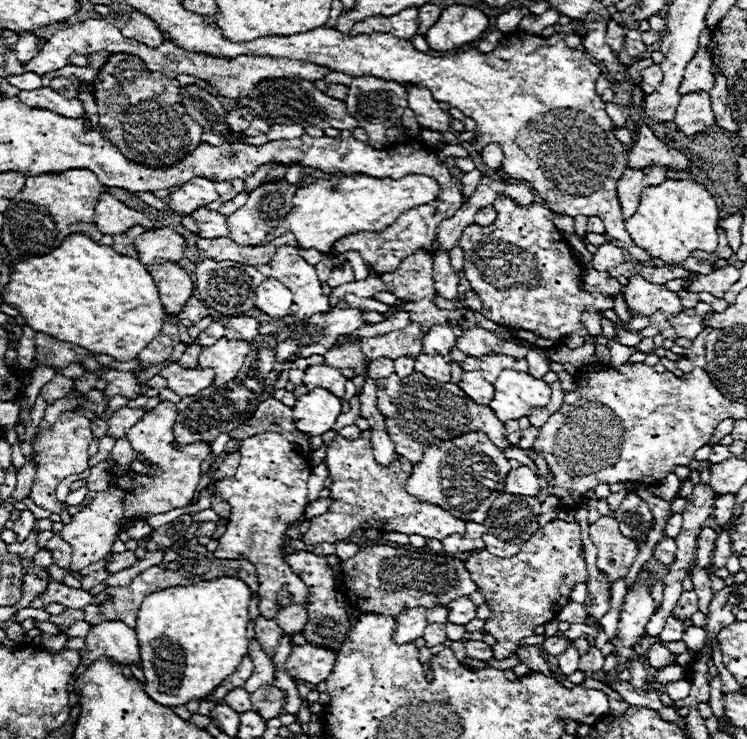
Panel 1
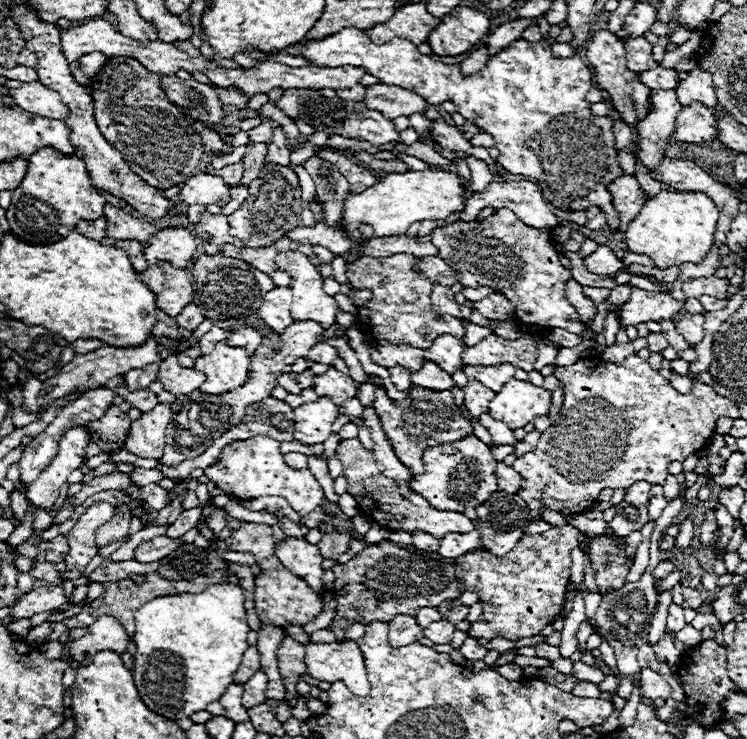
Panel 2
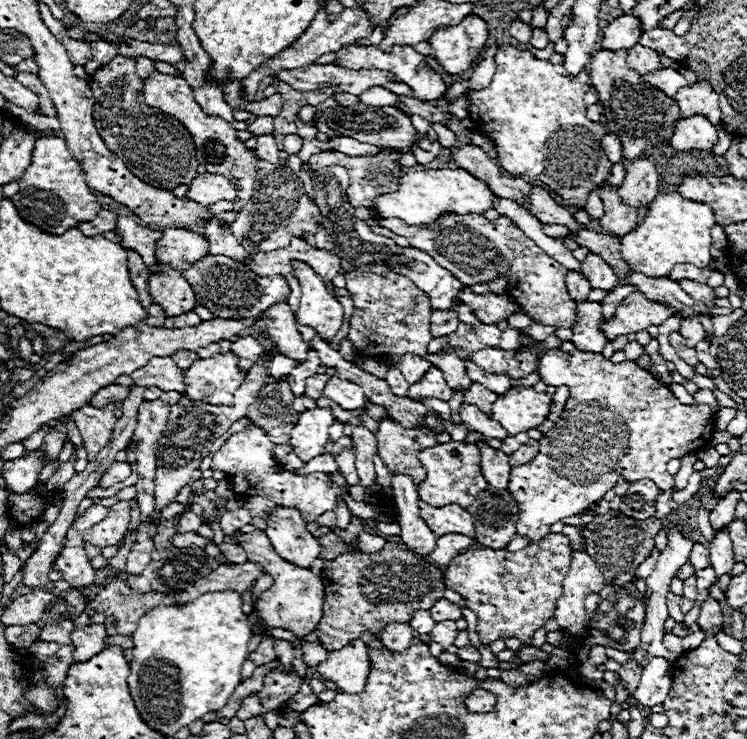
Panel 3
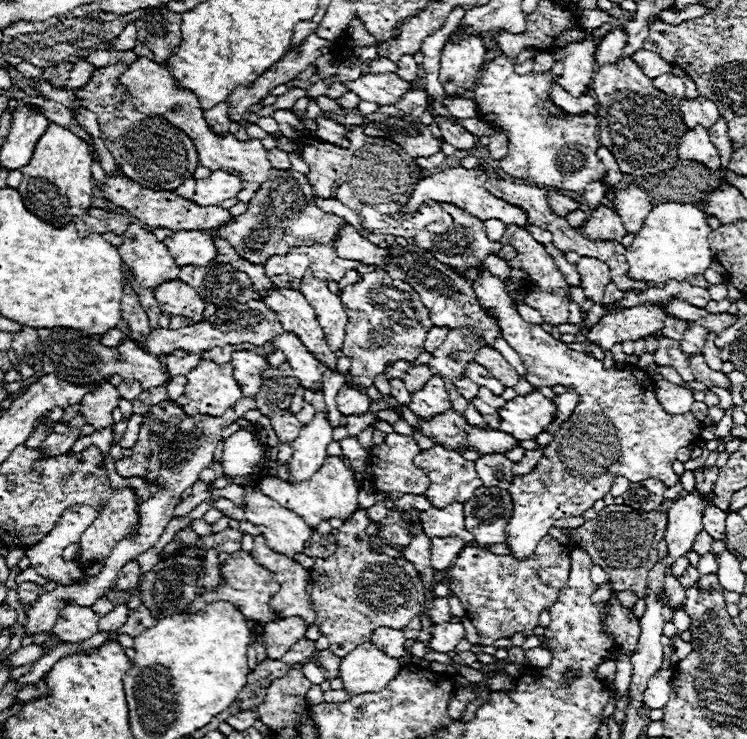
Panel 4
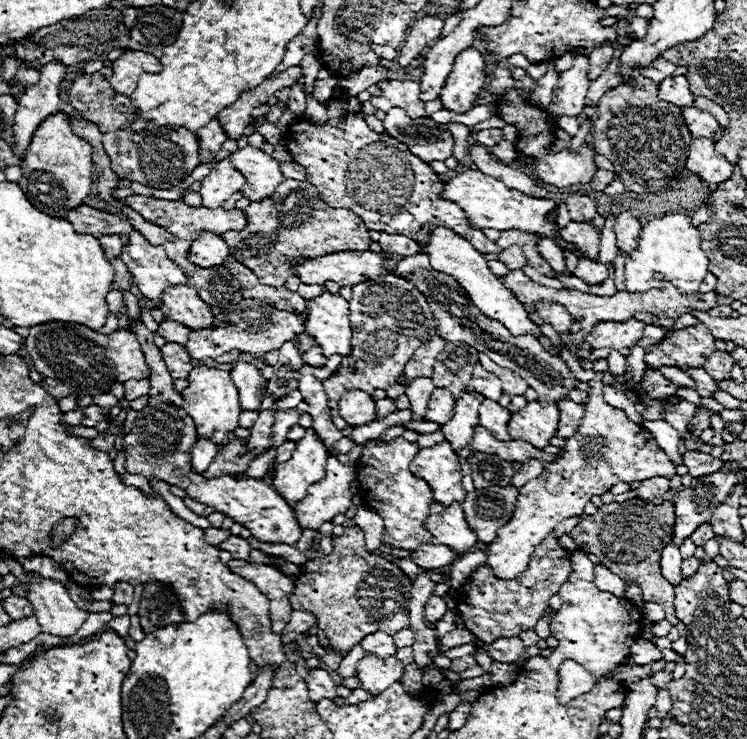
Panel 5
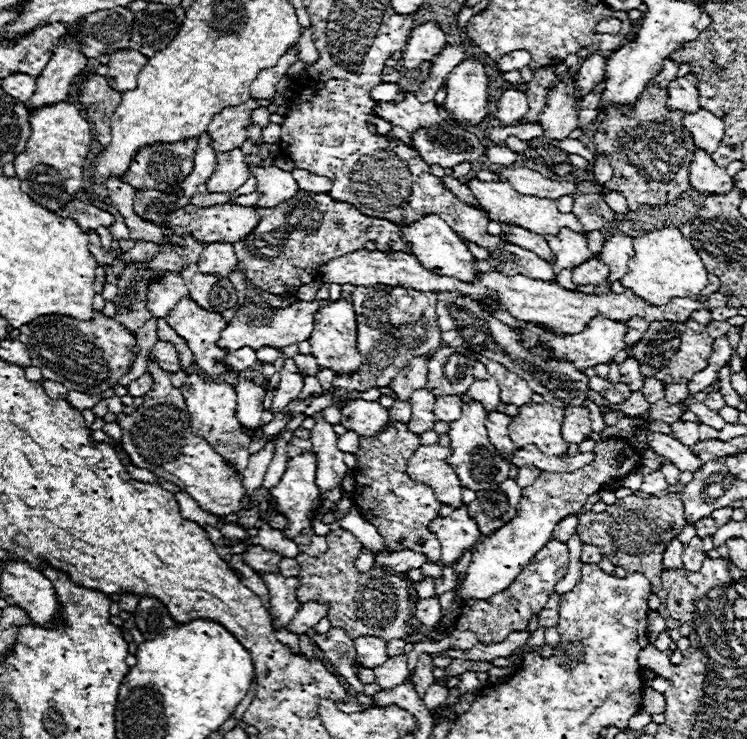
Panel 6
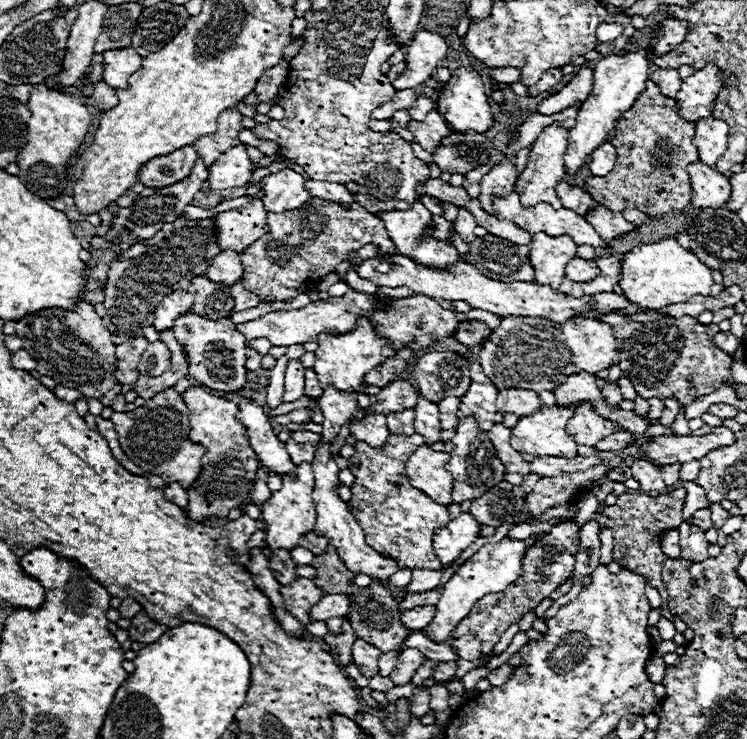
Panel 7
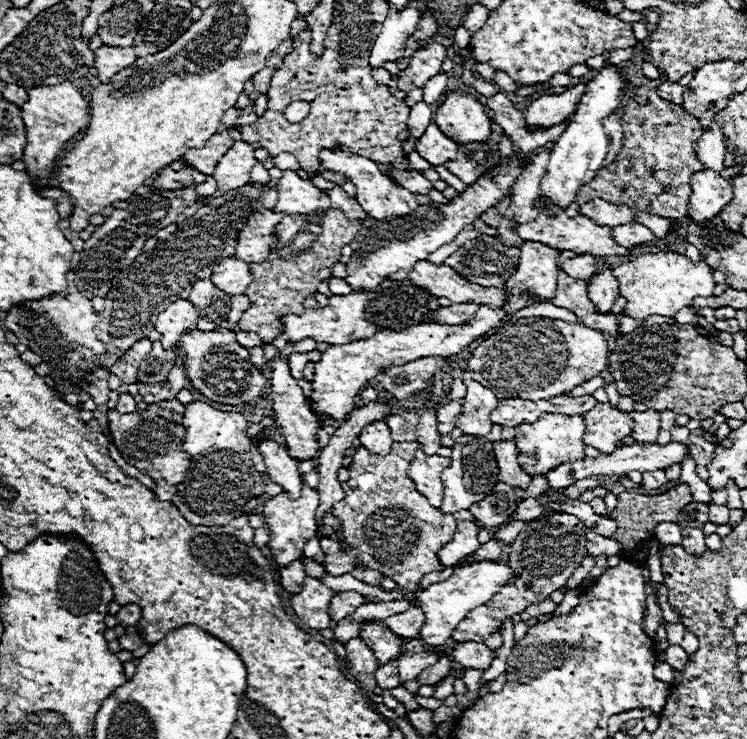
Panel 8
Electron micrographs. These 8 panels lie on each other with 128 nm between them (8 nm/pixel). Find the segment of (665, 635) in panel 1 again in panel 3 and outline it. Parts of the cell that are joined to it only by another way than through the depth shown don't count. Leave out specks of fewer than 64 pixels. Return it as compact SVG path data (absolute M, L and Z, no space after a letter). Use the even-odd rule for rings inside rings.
M672 592L666 594L668 612L670 612L670 616L672 616L676 622L682 622L682 620L684 620L684 614L680 612L680 600L682 600L682 596L678 596L678 594L672 594Z

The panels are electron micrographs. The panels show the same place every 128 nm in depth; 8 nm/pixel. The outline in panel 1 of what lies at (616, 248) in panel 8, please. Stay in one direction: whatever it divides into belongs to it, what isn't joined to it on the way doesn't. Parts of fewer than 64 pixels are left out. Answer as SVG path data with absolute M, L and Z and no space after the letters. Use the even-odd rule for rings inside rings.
M408 174L404 178L372 178L372 176L342 176L342 178L316 178L316 182L308 188L298 188L294 196L294 208L286 216L284 224L276 228L276 232L268 234L268 242L292 232L302 248L316 248L322 254L328 254L332 246L356 232L382 232L390 228L400 214L410 208L424 206L436 200L440 192L440 184L424 174ZM338 186L338 190L330 190Z

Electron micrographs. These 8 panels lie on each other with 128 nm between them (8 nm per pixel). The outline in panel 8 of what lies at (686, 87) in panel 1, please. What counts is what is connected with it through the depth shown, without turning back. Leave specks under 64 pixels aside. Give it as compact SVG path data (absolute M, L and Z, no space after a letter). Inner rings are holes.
M710 124L710 128L700 136L700 140L696 142L696 154L698 154L698 160L714 170L714 172L720 172L724 168L724 158L726 158L726 148L724 148L724 142L722 142L722 130L718 124Z

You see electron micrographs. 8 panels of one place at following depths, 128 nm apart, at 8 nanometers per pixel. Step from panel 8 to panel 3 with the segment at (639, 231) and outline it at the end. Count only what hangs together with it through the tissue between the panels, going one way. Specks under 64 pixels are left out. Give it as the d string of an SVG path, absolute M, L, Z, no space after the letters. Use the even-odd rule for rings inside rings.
M532 186L530 192L530 214L536 216L542 224L564 224L574 232L573 234L576 234L579 228L578 222L568 212L568 208L538 186Z

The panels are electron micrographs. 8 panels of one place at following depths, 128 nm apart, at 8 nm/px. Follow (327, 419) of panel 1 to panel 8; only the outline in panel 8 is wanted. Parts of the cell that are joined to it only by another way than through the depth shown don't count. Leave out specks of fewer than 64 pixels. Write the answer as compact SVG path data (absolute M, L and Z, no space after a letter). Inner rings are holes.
M306 484L302 486L302 496L298 500L290 500L288 494L280 492L278 496L274 496L272 500L268 500L262 508L262 518L270 530L270 542L268 542L268 548L272 550L272 556L274 556L274 562L282 568L282 566L288 566L296 560L300 560L302 556L302 550L306 546L306 542L310 538L316 536L316 508L318 508L318 492L308 488Z

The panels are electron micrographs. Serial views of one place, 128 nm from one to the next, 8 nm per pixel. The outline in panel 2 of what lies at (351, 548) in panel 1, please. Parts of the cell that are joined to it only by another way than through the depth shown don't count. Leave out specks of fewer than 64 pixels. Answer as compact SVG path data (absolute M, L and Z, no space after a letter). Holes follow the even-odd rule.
M374 523L369 531L363 536L363 540L368 544L376 544L385 540L387 530L377 523Z

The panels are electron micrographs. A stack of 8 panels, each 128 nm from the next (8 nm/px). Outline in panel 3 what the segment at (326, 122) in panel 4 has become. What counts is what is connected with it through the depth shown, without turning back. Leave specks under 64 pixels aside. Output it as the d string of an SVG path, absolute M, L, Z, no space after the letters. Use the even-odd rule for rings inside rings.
M336 136L336 138L330 138L330 142L334 144L334 150L342 152L342 154L348 154L348 156L364 156L364 154L378 154L378 148L376 146L368 146L368 144L362 144L354 138L346 138L346 136Z

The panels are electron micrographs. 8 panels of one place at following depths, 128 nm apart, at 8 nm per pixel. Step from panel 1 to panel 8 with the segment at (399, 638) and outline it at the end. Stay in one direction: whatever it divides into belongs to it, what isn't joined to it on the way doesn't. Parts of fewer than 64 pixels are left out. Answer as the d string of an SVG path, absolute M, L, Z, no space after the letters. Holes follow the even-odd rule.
M352 638L344 644L346 648L346 660L348 660L348 672L362 684L364 690L374 692L376 688L376 680L374 680L374 672L376 672L376 656L374 652L360 640L360 638Z

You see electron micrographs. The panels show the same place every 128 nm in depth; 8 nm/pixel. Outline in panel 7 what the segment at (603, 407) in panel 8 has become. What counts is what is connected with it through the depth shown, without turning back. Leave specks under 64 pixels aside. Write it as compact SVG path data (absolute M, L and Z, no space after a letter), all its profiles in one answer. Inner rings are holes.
M604 380L602 383L601 393L603 396L605 396L606 401L610 405L614 406L614 408L620 408L622 394L620 394L620 388L618 388L618 384ZM576 408L572 420L568 420L568 432L576 436L576 444L596 446L606 436L618 432L618 424L606 420L594 412L594 408Z

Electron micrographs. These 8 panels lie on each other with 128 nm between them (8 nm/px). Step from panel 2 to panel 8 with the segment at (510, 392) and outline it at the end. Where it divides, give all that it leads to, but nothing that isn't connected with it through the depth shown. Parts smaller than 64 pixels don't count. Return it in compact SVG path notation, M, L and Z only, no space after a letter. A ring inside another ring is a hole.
M544 414L540 420L532 424L516 426L516 448L518 448L518 462L528 476L546 476L560 464L584 460L584 418L582 416L564 416L564 414Z

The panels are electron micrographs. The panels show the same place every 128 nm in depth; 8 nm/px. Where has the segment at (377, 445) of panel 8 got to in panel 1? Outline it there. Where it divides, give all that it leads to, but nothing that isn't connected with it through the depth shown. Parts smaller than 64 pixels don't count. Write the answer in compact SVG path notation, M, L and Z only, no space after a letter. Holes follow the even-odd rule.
M324 364L324 366L306 368L304 384L306 384L308 390L312 390L312 388L328 388L328 392L334 392L334 396L342 398L346 378L338 372L338 368L332 368L332 366Z

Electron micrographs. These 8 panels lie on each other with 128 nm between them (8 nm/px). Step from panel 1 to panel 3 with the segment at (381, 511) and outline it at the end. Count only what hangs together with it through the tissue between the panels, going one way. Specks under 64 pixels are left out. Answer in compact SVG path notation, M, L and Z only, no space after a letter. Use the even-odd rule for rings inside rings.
M354 448L344 450L340 456L336 456L336 462L338 462L340 472L348 480L348 484L358 484L358 474L356 474L356 466L354 466ZM420 502L420 516L438 538L444 534L464 534L474 538L472 516L458 504L434 508L426 502Z

